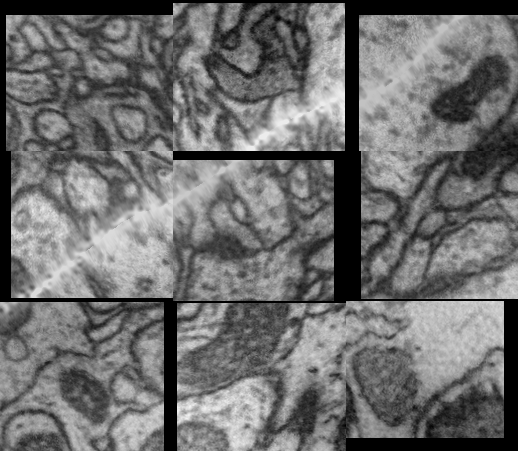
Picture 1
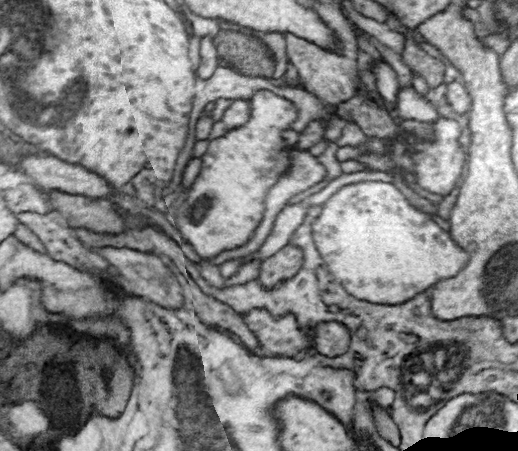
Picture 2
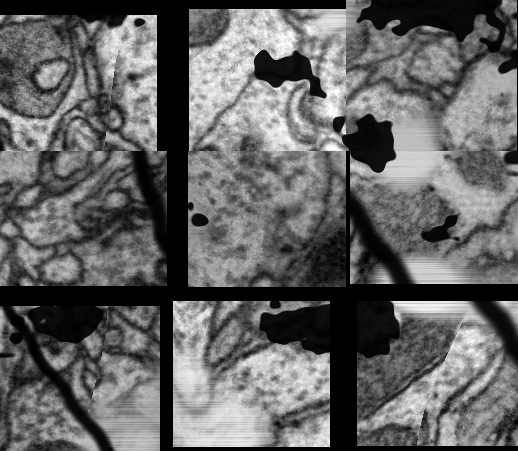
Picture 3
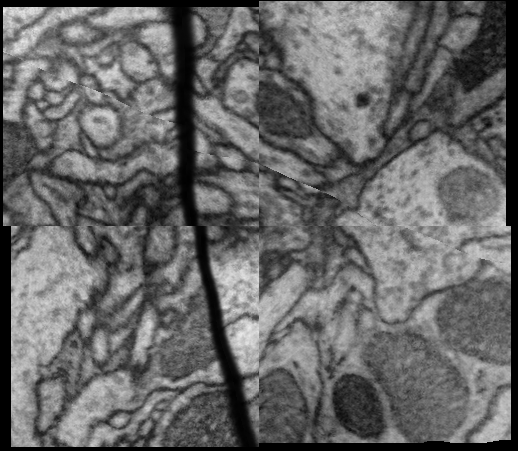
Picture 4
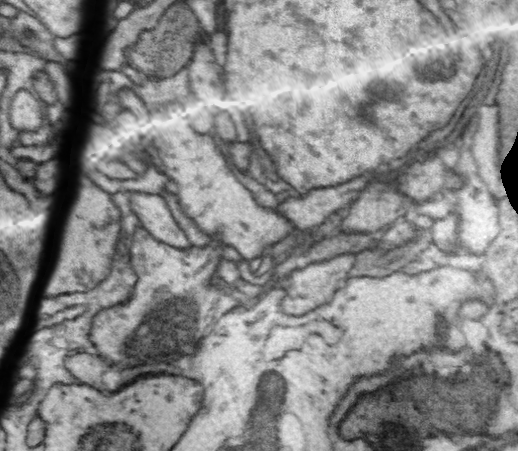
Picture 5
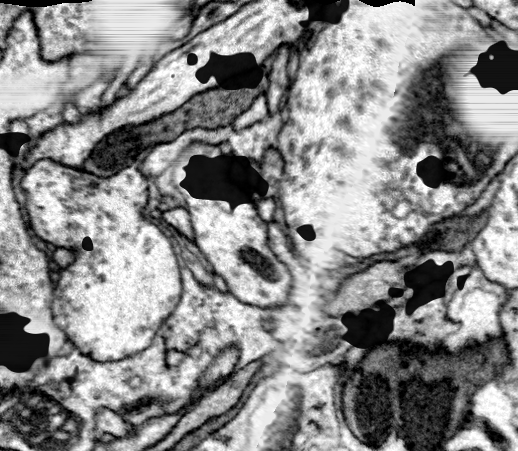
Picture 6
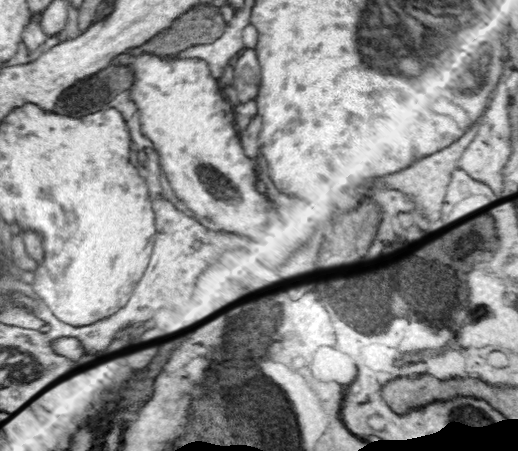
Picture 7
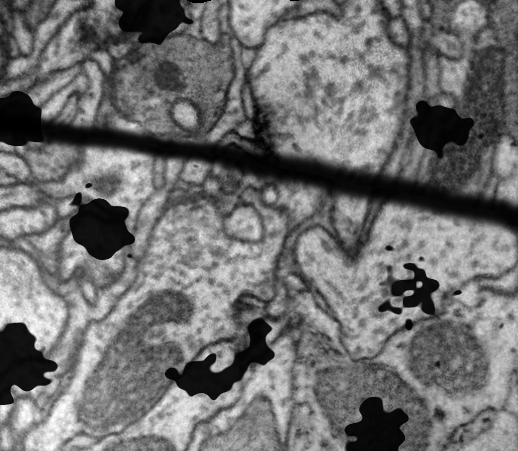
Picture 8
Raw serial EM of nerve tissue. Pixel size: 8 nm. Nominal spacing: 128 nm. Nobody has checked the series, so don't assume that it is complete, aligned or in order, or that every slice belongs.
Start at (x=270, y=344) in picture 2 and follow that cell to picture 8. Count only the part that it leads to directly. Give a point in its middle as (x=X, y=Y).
(x=189, y=285)

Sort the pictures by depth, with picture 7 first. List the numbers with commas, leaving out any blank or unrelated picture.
7, 6, 2, 5, 1, 3, 8, 4

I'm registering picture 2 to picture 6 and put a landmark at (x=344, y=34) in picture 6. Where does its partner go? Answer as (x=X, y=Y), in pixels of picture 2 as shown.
(x=143, y=5)

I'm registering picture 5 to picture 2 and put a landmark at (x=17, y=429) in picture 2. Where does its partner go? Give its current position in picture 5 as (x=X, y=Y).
(x=444, y=443)

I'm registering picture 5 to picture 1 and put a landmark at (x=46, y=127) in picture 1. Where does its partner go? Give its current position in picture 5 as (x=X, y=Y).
(x=25, y=119)

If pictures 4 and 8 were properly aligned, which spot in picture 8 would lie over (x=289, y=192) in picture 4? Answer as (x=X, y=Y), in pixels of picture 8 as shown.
(x=266, y=210)

